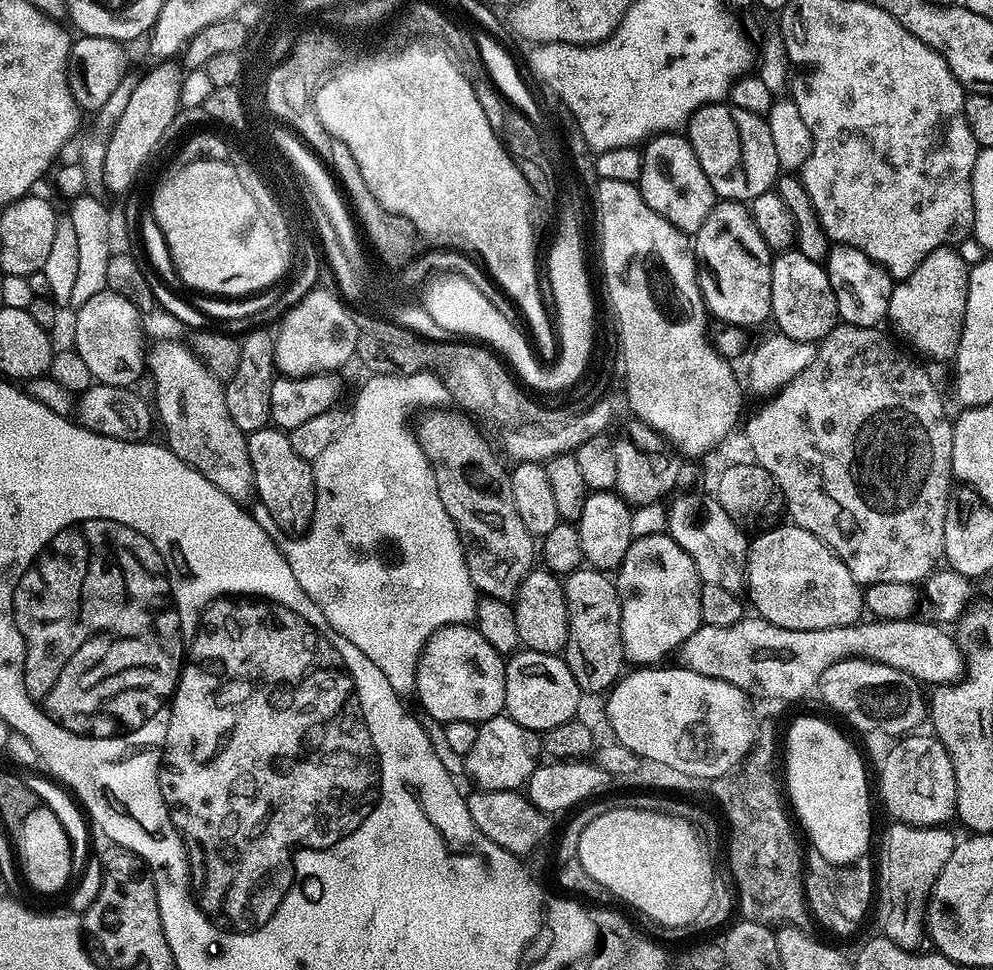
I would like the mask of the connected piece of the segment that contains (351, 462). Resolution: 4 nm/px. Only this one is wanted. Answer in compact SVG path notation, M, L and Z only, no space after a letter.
M432 370L409 376L369 375L367 379L368 381L361 386L360 393L357 394L356 401L352 404L352 417L348 421L343 421L342 427L330 442L330 446L326 446L326 450L322 450L322 454L318 454L318 458L314 461L316 505L312 525L308 527L308 531L295 538L289 536L276 524L269 522L266 506L261 503L257 503L256 508L251 509L251 514L257 522L264 525L266 534L270 534L270 538L286 558L294 578L298 578L298 586L302 586L302 590L306 590L308 597L320 607L322 614L326 614L326 622L330 622L330 626L334 630L338 630L338 634L342 634L342 638L346 638L346 642L354 642L354 646L358 646L358 650L362 650L362 654L366 654L366 658L370 658L370 662L374 662L374 666L378 666L378 670L382 670L382 674L386 674L386 679L390 681L390 686L394 686L396 692L412 694L416 690L416 667L428 637L433 636L445 624L472 624L476 618L478 593L470 578L460 531L454 526L450 514L446 514L446 506L442 506L442 498L438 498L438 482L434 478L432 466L427 460L426 454L423 453L416 440L415 431L410 424L408 428L408 408L414 407L415 404L428 404L431 400L447 401L449 399L444 383Z

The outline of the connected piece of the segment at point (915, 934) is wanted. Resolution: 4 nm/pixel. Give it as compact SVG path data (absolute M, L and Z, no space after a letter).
M899 822L889 825L880 844L880 864L878 862L878 908L880 904L880 916L884 919L882 935L899 948L916 950L926 940L928 900L932 888L958 840L944 826L916 828Z

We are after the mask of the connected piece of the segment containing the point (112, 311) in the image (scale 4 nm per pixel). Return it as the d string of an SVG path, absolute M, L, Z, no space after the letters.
M102 291L86 304L75 309L76 344L75 352L90 370L93 381L126 388L135 385L135 380L146 372L146 344L144 328L140 325L142 314L129 300L117 292Z

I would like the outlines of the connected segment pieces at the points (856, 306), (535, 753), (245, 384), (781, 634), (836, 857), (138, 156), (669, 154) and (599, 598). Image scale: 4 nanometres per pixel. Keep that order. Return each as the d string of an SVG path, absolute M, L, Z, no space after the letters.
M838 244L829 247L826 269L834 297L837 298L839 319L843 323L859 328L874 328L888 320L894 281L881 264L876 264L866 253L854 246Z
M501 714L480 724L478 739L474 742L470 754L464 757L464 772L466 776L469 776L476 783L473 785L477 789L485 792L490 790L510 790L515 792L527 785L530 774L534 774L534 770L541 763L541 760L541 737L529 730L529 728L518 726L518 722L514 722L508 715Z
M256 328L253 332L243 333L240 340L240 353L238 354L238 374L230 378L224 384L224 397L226 398L226 410L230 410L230 419L238 430L250 433L254 430L262 430L269 427L271 416L271 386L278 376L276 366L276 338L268 328Z
M755 614L734 622L734 626L710 626L701 623L700 628L694 630L694 634L690 634L690 638L686 638L686 642L682 642L678 649L678 664L681 668L694 670L694 674L730 682L747 692L749 697L765 696L768 700L802 699L811 688L813 691L819 685L822 674L826 674L826 670L834 666L834 662L843 660L873 660L879 664L894 666L894 670L910 674L924 686L953 683L961 677L964 668L964 659L960 655L960 648L956 645L953 633L943 632L939 623L927 624L920 619L868 618L850 626L834 626L830 630L786 630L782 626L774 626L769 620L761 620Z
M800 716L797 718L796 721L793 722L792 725L789 726L788 728L788 792L786 788L786 796L788 800L789 798L792 799L792 804L794 807L796 807L796 816L798 819L800 819L801 826L804 827L806 831L808 831L809 838L812 839L812 841L810 841L811 847L816 848L819 854L822 854L822 857L828 860L829 863L837 866L850 865L850 864L855 864L855 862L857 861L865 859L865 857L869 855L869 853L867 853L868 847L870 847L872 844L872 800L870 797L868 797L868 772L866 769L864 769L864 760L862 757L860 757L859 750L856 749L855 746L852 745L851 742L848 741L847 738L844 737L843 734L840 733L839 730L835 728L834 725L827 724L826 721L819 720L819 718L816 716Z
M160 62L153 72L145 71L134 94L127 103L126 110L111 128L111 136L106 146L104 187L109 193L124 192L136 180L136 175L144 168L144 163L152 156L152 151L160 144L164 131L168 132L180 107L180 81L182 72L172 62Z
M663 132L647 141L642 148L644 165L638 181L638 187L646 206L662 218L666 218L674 227L685 234L695 234L710 218L710 210L718 203L718 197L710 186L710 178L706 178L706 170L702 170L702 162L698 162L698 154L694 154L694 146L687 135L676 132Z
M581 566L563 577L564 596L568 600L568 637L562 659L574 674L581 693L607 693L625 671L622 646L622 610L613 577L607 571Z

